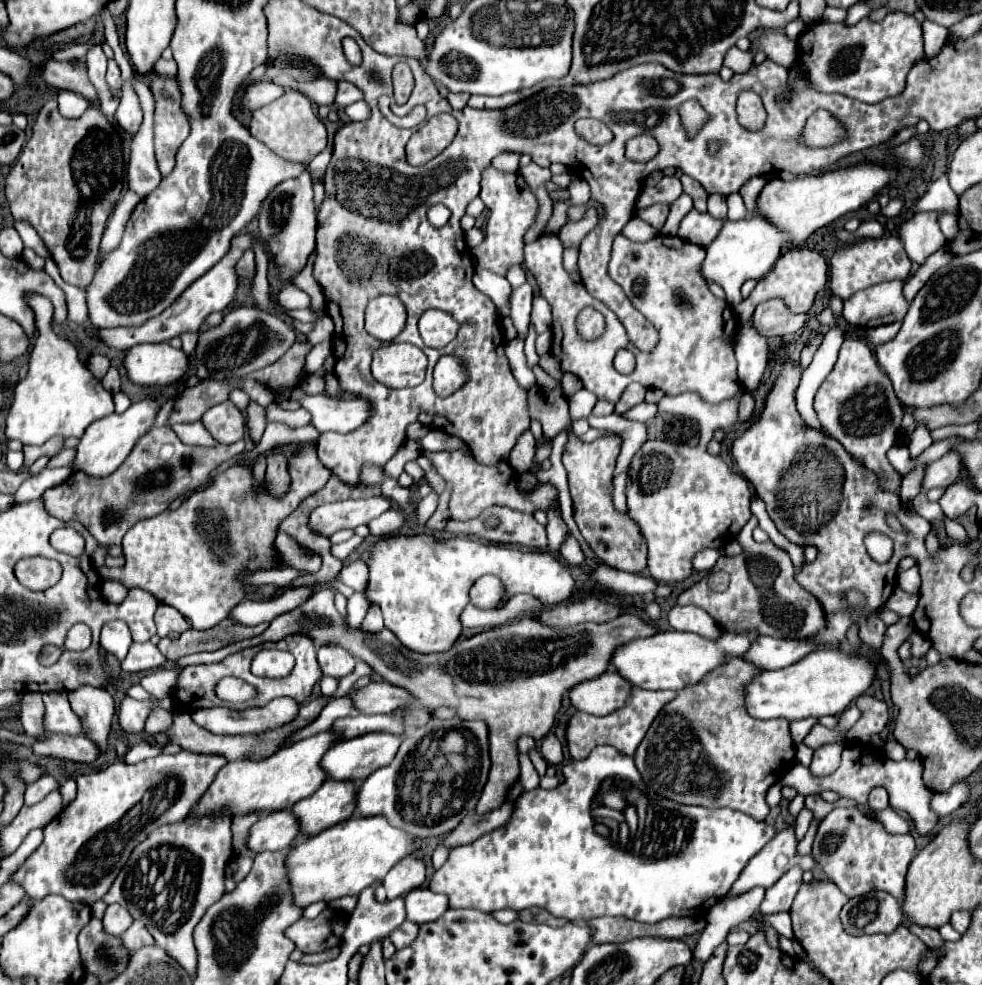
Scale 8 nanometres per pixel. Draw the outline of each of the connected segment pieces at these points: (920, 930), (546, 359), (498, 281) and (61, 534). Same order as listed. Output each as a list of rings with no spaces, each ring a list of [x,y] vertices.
[[[916,924],[908,925],[908,929],[916,934],[929,948],[941,948],[944,943],[937,929],[920,927]]]
[[[544,354],[544,356],[540,358],[540,366],[542,366],[550,376],[554,376],[556,380],[562,378],[562,372],[560,372],[560,368],[558,368],[558,362],[556,362],[550,354]]]
[[[476,268],[474,286],[476,286],[482,294],[486,294],[486,296],[490,296],[490,298],[494,300],[494,304],[500,308],[500,314],[502,314],[502,316],[508,316],[506,300],[508,300],[508,294],[510,294],[510,284],[508,284],[506,278],[496,276],[494,272]]]
[[[70,526],[54,530],[52,536],[50,536],[50,544],[58,552],[70,554],[74,558],[78,558],[78,556],[84,554],[84,538],[74,528],[70,528]]]

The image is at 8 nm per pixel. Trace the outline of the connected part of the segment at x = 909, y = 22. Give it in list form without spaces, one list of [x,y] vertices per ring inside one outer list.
[[[888,12],[884,20],[864,18],[854,26],[820,20],[808,24],[796,40],[796,64],[804,70],[804,76],[812,88],[824,94],[836,92],[868,104],[900,94],[904,90],[908,72],[914,68],[914,64],[924,60],[924,56],[926,54],[922,48],[922,24],[908,12]]]

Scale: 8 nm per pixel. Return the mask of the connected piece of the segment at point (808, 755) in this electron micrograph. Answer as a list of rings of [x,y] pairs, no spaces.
[[[803,743],[796,746],[796,756],[795,758],[798,760],[800,764],[805,767],[809,767],[812,761],[814,750],[807,747]]]

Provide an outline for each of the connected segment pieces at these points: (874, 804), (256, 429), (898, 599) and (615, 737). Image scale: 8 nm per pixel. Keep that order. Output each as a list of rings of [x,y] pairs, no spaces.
[[[880,786],[872,788],[872,792],[868,796],[868,806],[870,806],[870,810],[884,810],[888,806],[888,794],[886,794],[886,790],[880,788]]]
[[[248,402],[246,408],[246,418],[248,418],[248,430],[250,430],[250,438],[254,444],[260,442],[260,436],[266,428],[266,416],[264,416],[264,408],[258,406],[256,402]]]
[[[896,588],[886,602],[886,608],[894,610],[898,616],[912,616],[916,604],[918,604],[916,594],[908,594],[908,592],[902,592],[900,588]]]
[[[632,688],[632,696],[628,696],[628,704],[624,704],[624,708],[618,708],[616,712],[612,712],[608,716],[598,718],[598,716],[590,716],[584,712],[576,712],[566,724],[566,742],[568,742],[568,752],[570,752],[572,760],[584,760],[590,754],[590,750],[600,744],[614,746],[618,752],[634,756],[648,726],[658,716],[662,706],[666,702],[670,702],[672,698],[674,698],[674,692],[670,692],[670,690],[650,692],[650,690]]]

